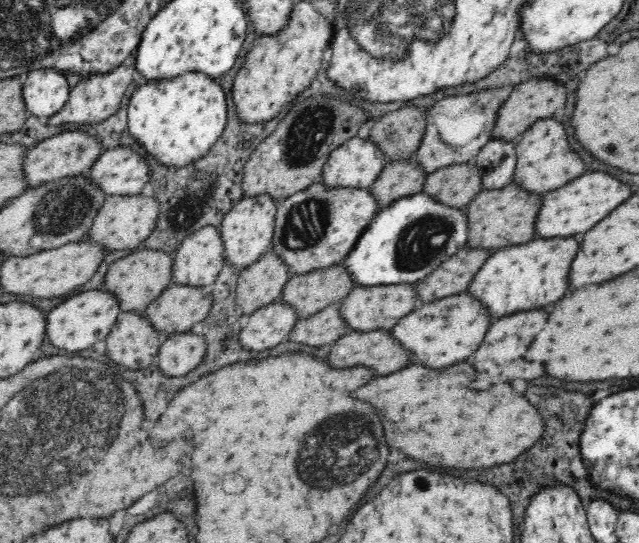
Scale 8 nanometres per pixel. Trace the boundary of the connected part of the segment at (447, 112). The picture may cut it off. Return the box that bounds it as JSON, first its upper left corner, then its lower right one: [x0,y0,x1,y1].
[416,84,514,175]

